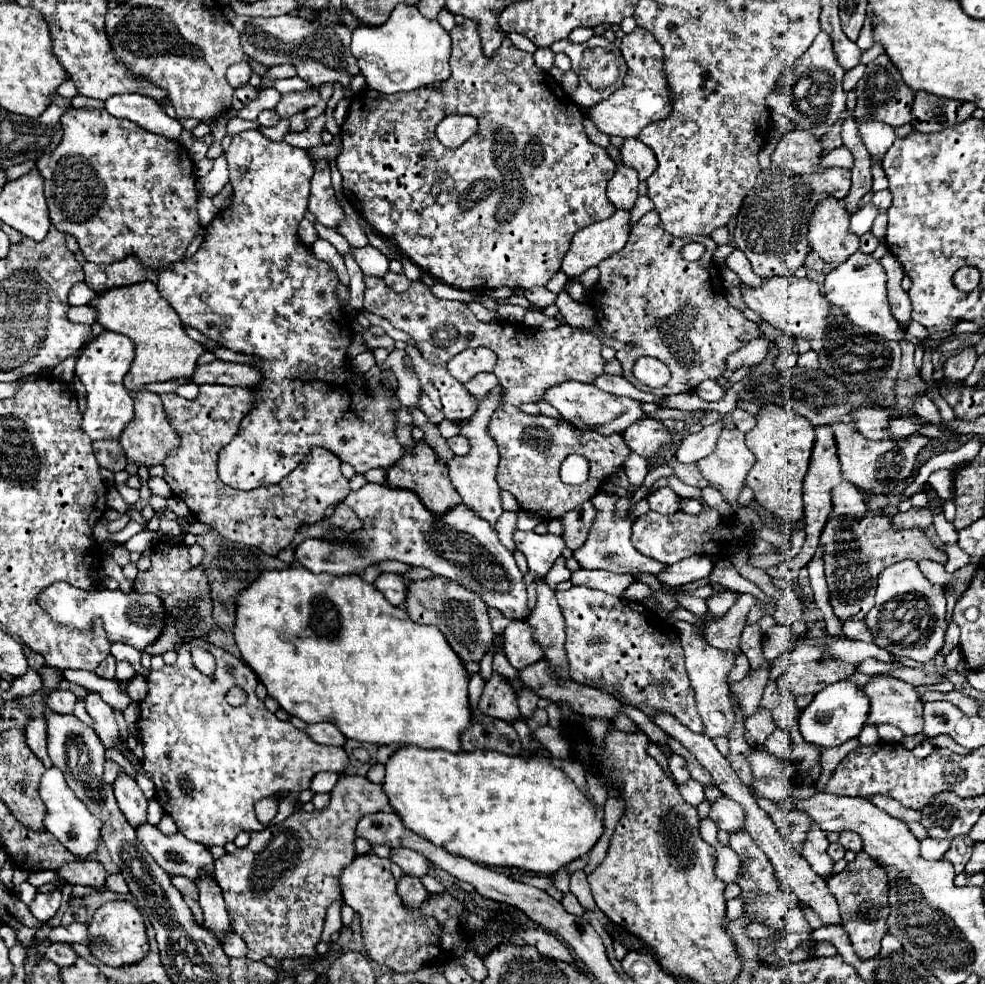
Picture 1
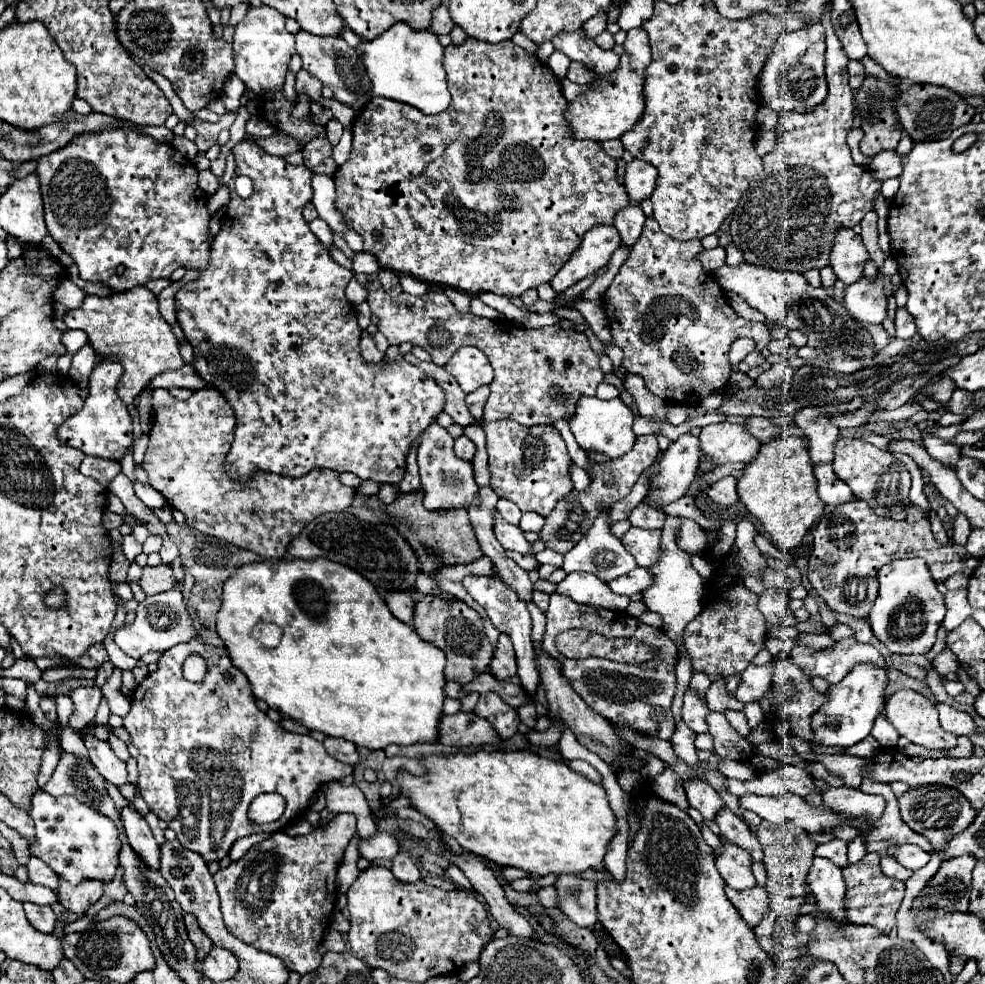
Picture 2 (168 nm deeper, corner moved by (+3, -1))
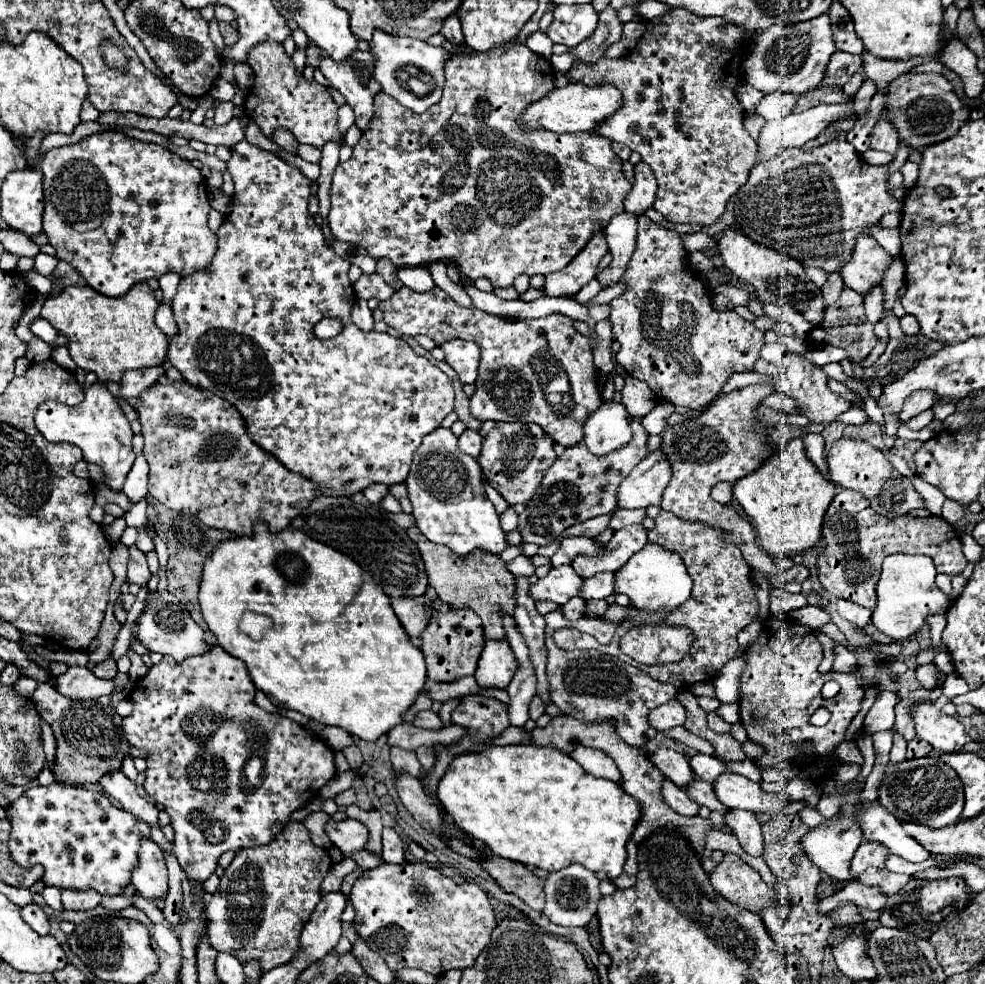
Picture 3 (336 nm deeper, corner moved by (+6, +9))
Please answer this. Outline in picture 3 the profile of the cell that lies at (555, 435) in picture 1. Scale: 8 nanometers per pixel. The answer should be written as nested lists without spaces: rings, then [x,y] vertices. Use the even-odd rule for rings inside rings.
[[[484,421],[480,427],[482,453],[480,465],[486,481],[510,503],[528,503],[536,493],[540,481],[544,479],[548,467],[556,461],[554,439],[544,435],[542,427],[536,423],[496,423]]]

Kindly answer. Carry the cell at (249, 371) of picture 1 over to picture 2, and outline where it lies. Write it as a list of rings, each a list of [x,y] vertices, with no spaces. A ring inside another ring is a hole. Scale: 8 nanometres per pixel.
[[[183,365],[181,369],[175,369],[175,371],[165,371],[161,373],[159,377],[155,377],[147,389],[171,389],[171,387],[187,387],[191,391],[197,391],[197,389],[203,389],[203,381],[199,381],[199,377],[195,377],[191,365]]]

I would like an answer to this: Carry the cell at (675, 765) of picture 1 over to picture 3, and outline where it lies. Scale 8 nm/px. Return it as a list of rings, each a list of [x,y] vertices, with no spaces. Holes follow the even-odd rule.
[[[664,779],[662,787],[660,787],[662,795],[664,795],[664,801],[680,815],[686,815],[686,817],[694,817],[698,815],[698,805],[692,803],[692,799],[688,799],[688,793],[680,787],[676,787],[674,783],[668,783]]]

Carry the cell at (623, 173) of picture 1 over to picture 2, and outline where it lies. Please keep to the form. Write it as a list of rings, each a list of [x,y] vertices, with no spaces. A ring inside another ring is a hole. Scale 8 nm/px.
[[[629,205],[627,209],[623,209],[623,213],[615,217],[613,225],[621,235],[621,245],[633,247],[645,225],[645,215],[641,209],[635,209],[635,205]]]

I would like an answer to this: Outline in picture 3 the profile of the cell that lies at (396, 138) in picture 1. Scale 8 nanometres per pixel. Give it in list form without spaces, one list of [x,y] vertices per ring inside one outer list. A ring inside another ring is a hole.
[[[508,41],[500,47],[494,47],[492,51],[472,51],[468,55],[450,53],[444,67],[446,67],[444,95],[440,103],[432,105],[422,115],[396,103],[396,99],[392,99],[382,91],[376,95],[374,119],[372,123],[368,123],[368,131],[364,131],[362,139],[354,145],[352,157],[346,163],[338,163],[334,171],[332,189],[330,189],[332,209],[328,215],[328,227],[332,229],[336,239],[364,247],[374,259],[386,257],[396,267],[428,267],[438,261],[452,263],[458,267],[460,275],[464,275],[466,281],[476,281],[478,277],[486,277],[494,287],[512,287],[516,275],[522,273],[532,277],[532,275],[548,275],[552,271],[560,271],[578,255],[578,251],[588,243],[588,239],[596,229],[602,231],[608,225],[608,219],[624,211],[624,199],[632,185],[622,173],[622,159],[612,151],[610,139],[604,139],[596,131],[584,131],[578,135],[576,133],[556,135],[544,129],[532,131],[524,127],[524,123],[520,123],[520,115],[524,115],[528,105],[542,99],[542,95],[548,95],[554,89],[554,77],[556,77],[556,71],[548,63],[548,59],[536,55],[524,43]]]

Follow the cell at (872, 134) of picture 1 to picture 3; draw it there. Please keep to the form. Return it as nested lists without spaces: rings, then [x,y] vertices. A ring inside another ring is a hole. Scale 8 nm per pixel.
[[[906,161],[906,163],[900,167],[900,171],[902,171],[902,175],[904,175],[904,185],[906,185],[906,187],[912,187],[912,185],[916,183],[916,179],[918,179],[918,165],[912,163],[912,161]]]

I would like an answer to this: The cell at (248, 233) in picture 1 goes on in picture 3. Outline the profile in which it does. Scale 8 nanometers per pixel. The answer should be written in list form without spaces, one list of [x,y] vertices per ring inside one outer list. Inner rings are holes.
[[[240,141],[232,147],[232,157],[228,161],[228,173],[232,175],[232,181],[234,181],[232,211],[226,215],[224,223],[220,225],[220,229],[216,233],[218,235],[218,251],[216,251],[210,267],[184,277],[178,285],[178,293],[172,301],[172,311],[174,311],[174,319],[178,323],[180,333],[170,339],[168,361],[182,373],[182,377],[188,383],[202,387],[202,389],[208,389],[214,395],[230,401],[240,411],[240,415],[244,417],[246,427],[248,427],[248,435],[260,449],[272,453],[290,471],[318,481],[326,493],[330,491],[328,495],[350,497],[352,493],[364,491],[372,483],[394,485],[394,483],[404,481],[408,477],[414,453],[420,447],[422,439],[430,431],[440,427],[442,419],[454,409],[454,391],[452,391],[450,379],[430,359],[416,355],[404,339],[394,339],[388,333],[376,333],[376,331],[364,333],[352,323],[350,313],[352,313],[352,305],[356,301],[356,295],[354,295],[352,283],[348,279],[350,263],[348,263],[348,259],[340,259],[340,255],[336,255],[336,251],[332,251],[332,247],[326,245],[322,229],[310,217],[306,207],[308,207],[308,199],[310,199],[310,183],[312,181],[306,179],[298,167],[290,165],[288,161],[284,161],[282,157],[278,157],[270,151],[264,151],[256,145],[250,145],[248,141]],[[326,317],[340,319],[342,331],[332,339],[318,339],[314,335],[314,327],[318,321],[322,321]]]

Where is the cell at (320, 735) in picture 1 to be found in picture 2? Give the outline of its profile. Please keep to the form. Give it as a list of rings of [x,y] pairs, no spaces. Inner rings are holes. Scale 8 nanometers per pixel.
[[[327,737],[325,739],[325,749],[327,753],[331,753],[337,761],[345,761],[347,765],[355,767],[359,763],[359,755],[357,755],[357,747],[349,741],[343,739],[335,739],[335,737]]]

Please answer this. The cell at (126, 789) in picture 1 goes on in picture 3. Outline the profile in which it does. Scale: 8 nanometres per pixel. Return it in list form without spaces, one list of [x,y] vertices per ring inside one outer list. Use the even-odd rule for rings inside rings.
[[[142,837],[140,863],[136,865],[136,871],[132,871],[132,885],[146,899],[162,897],[168,891],[164,855],[150,837]]]

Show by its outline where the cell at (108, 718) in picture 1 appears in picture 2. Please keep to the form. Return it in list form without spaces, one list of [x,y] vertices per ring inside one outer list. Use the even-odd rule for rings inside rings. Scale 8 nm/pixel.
[[[95,737],[85,739],[85,747],[89,751],[89,757],[95,765],[95,769],[105,777],[105,781],[113,783],[115,787],[121,787],[127,783],[127,767],[125,763],[111,751],[109,743],[99,741]]]

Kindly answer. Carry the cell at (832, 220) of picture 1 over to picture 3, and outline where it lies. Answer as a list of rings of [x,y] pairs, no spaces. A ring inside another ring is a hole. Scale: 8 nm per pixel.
[[[858,235],[852,257],[840,269],[844,285],[866,295],[870,287],[880,285],[882,273],[892,257],[870,235]]]

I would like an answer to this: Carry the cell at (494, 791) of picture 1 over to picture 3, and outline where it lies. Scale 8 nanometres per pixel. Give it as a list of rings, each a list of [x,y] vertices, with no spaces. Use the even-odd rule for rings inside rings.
[[[490,745],[476,753],[464,753],[452,759],[444,777],[438,783],[436,797],[448,817],[474,841],[484,843],[498,857],[558,871],[570,863],[580,863],[590,871],[602,871],[616,879],[626,861],[626,841],[630,839],[640,805],[618,783],[588,775],[570,755],[536,745]]]

